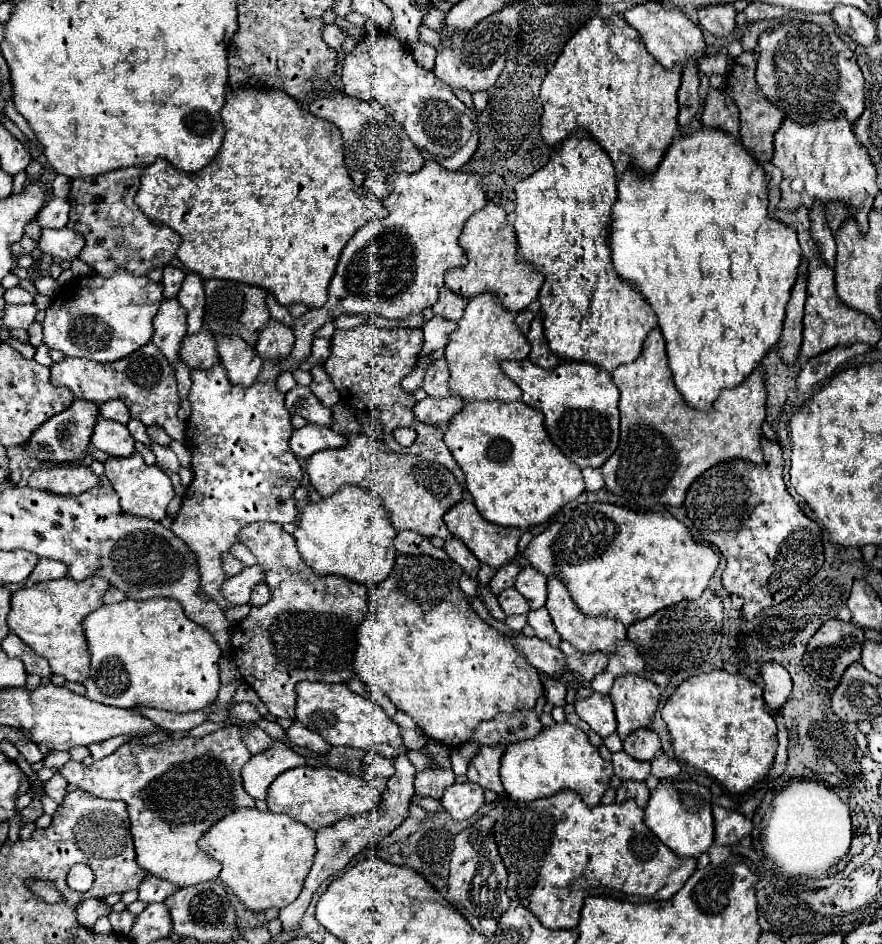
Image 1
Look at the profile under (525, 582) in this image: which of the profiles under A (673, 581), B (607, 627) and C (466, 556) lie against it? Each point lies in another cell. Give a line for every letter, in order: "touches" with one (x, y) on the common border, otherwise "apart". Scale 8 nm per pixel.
A: touches (538, 571)
B: touches (547, 592)
C: apart

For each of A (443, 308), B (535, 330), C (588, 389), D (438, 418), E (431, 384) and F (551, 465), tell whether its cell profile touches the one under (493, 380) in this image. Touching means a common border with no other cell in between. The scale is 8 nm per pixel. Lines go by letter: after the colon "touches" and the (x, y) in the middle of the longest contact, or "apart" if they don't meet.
A: touches (463, 311)
B: touches (529, 345)
C: touches (509, 377)
D: touches (458, 398)
E: touches (449, 375)
F: touches (494, 400)

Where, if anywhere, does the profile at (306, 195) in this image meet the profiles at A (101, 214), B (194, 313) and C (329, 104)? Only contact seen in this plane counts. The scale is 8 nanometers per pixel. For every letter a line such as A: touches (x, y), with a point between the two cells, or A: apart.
A: touches (152, 221)
B: touches (197, 273)
C: touches (338, 130)

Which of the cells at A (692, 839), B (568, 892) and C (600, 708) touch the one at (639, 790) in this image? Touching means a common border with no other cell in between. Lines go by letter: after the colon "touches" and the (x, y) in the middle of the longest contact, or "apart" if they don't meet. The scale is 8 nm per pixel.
A: touches (648, 801)
B: touches (633, 801)
C: apart

